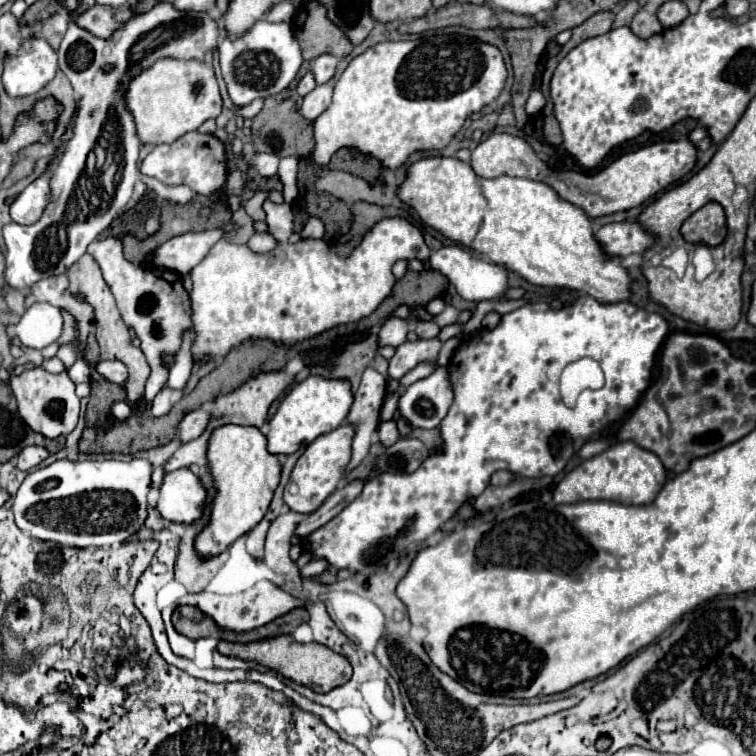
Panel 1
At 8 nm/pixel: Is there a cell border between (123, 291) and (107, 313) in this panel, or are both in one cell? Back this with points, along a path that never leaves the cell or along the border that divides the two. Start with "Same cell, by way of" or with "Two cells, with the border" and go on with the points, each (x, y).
Two cells, with the border (87, 253), (90, 253), (100, 265), (104, 280), (108, 283), (116, 299), (118, 310), (128, 327)

